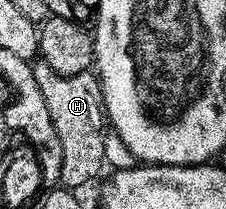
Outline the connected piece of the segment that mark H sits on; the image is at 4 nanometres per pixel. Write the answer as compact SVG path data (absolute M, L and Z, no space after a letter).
M41 60L32 65L32 70L34 79L38 79L38 91L42 91L42 99L46 99L54 131L58 131L58 139L62 143L60 185L69 191L80 191L80 188L90 184L99 175L100 168L105 168L106 165L106 114L99 76L92 71L82 75L58 75L58 71L50 71L50 67L46 67L46 63Z

